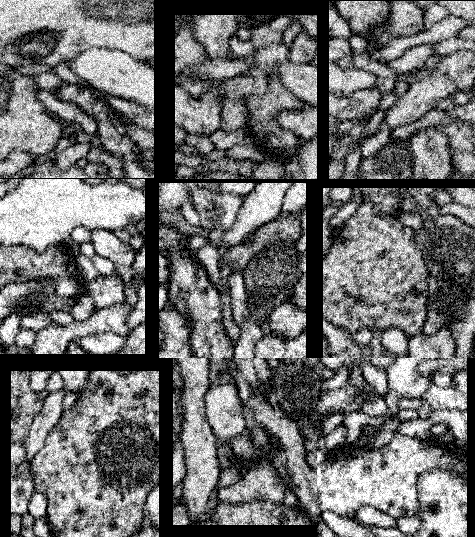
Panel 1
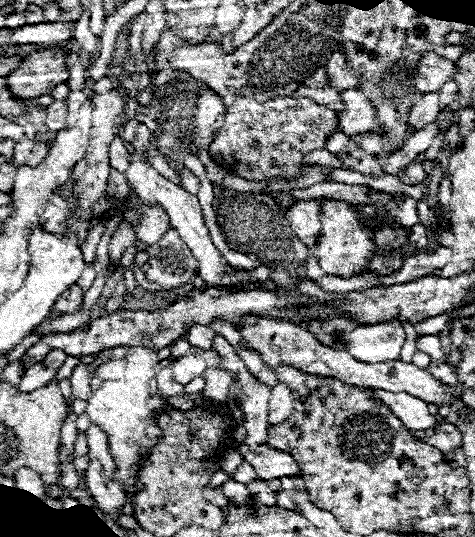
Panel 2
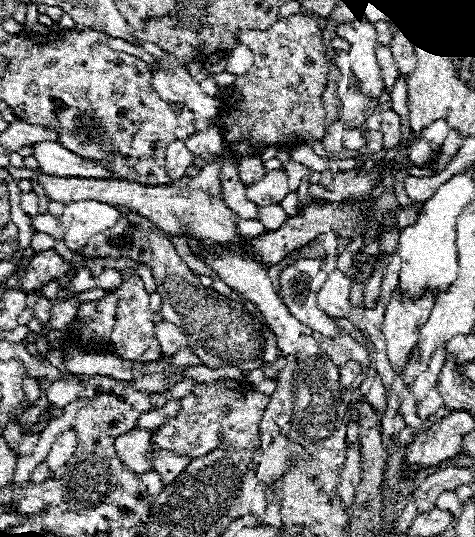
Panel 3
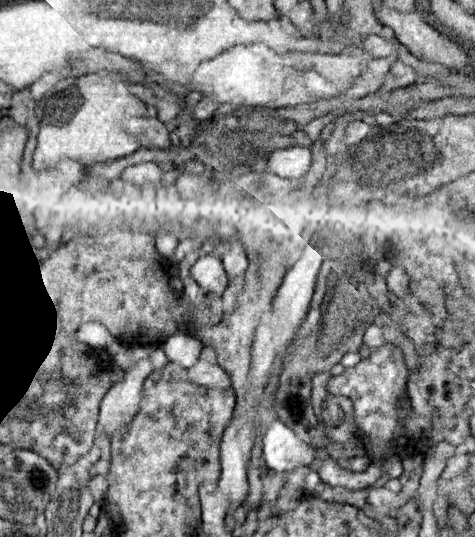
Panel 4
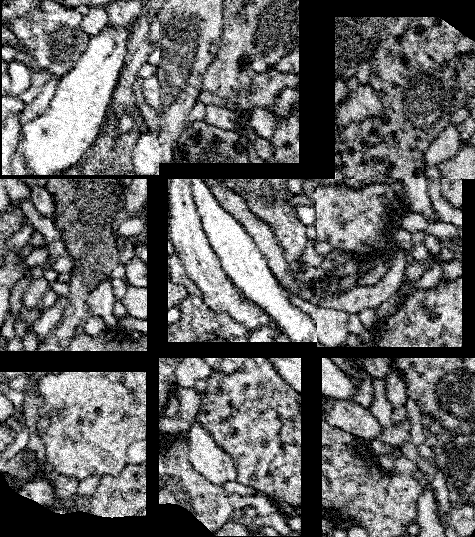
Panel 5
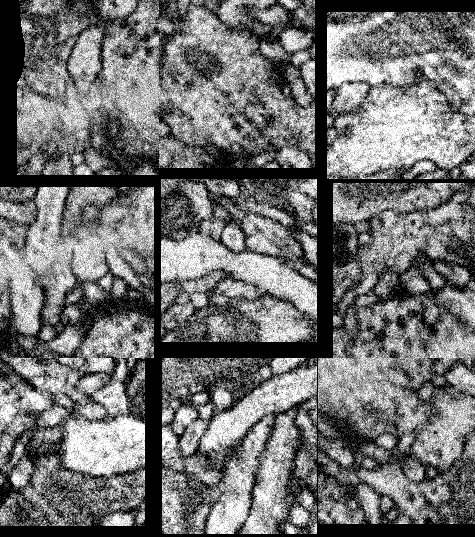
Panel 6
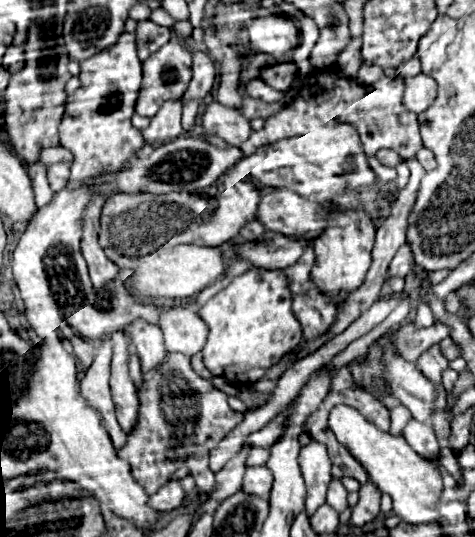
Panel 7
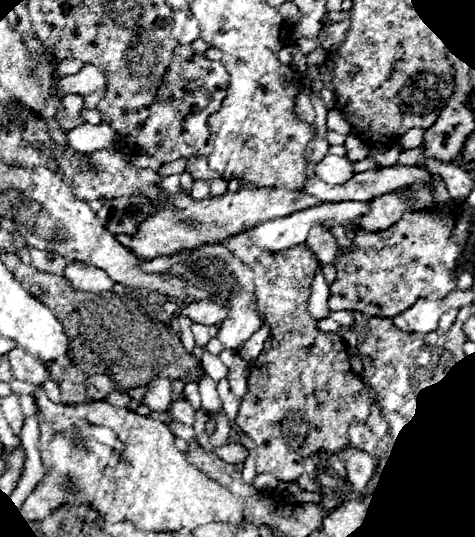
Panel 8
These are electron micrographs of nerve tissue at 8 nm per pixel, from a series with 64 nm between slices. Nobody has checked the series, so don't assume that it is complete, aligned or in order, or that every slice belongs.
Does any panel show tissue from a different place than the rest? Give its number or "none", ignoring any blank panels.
7

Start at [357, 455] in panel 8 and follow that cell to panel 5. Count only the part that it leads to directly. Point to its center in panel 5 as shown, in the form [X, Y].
[36, 494]

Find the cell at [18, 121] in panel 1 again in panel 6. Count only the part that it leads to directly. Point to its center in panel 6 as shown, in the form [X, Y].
[397, 127]

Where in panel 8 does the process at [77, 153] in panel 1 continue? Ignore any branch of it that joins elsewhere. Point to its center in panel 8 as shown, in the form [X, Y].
[181, 410]

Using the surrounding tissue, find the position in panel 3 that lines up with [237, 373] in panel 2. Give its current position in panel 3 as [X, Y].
[226, 180]

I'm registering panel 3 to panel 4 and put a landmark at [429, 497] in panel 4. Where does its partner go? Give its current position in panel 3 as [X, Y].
[3, 350]

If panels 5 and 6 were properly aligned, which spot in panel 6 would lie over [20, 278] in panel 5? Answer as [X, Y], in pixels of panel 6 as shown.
[439, 166]

